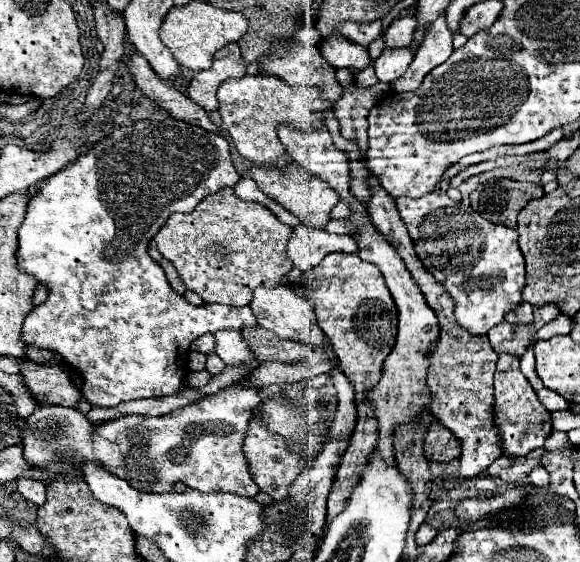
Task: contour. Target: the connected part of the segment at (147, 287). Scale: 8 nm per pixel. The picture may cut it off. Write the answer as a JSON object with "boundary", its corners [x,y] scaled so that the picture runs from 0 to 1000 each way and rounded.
{"boundary":[[[290,210],[283,217],[241,214],[241,217],[231,217],[231,221],[221,221],[221,224],[197,228],[183,246],[176,246],[166,260],[159,260],[155,270],[141,274],[138,285],[128,285],[124,292],[117,292],[114,299],[107,299],[100,310],[93,310],[90,317],[76,320],[72,331],[69,331],[69,338],[59,345],[62,352],[55,352],[52,363],[48,363],[48,377],[45,377],[45,388],[41,388],[41,395],[34,402],[34,416],[31,416],[34,434],[31,434],[31,452],[28,456],[31,456],[31,470],[34,470],[34,477],[41,484],[62,491],[62,498],[69,498],[72,505],[79,505],[86,512],[86,527],[83,527],[83,534],[76,541],[62,544],[45,564],[38,580],[38,607],[48,619],[86,623],[90,630],[100,630],[107,641],[114,641],[117,651],[145,673],[145,685],[140,690],[141,705],[162,724],[197,724],[207,719],[207,715],[221,715],[221,712],[276,708],[276,705],[303,701],[303,690],[317,683],[317,673],[321,673],[321,662],[324,662],[324,651],[321,648],[324,648],[328,612],[345,594],[355,594],[355,591],[372,591],[369,594],[372,598],[372,630],[390,648],[410,651],[410,648],[431,644],[434,641],[434,630],[431,630],[424,609],[417,605],[414,587],[421,580],[428,580],[428,584],[441,580],[441,566],[438,566],[434,552],[428,544],[403,548],[403,544],[383,544],[383,541],[328,544],[317,534],[317,527],[307,527],[293,512],[293,505],[290,505],[290,498],[283,491],[279,473],[272,466],[266,466],[259,459],[259,452],[255,452],[259,427],[286,399],[286,391],[293,388],[293,381],[300,381],[300,377],[331,377],[338,370],[338,363],[352,349],[359,349],[366,342],[376,342],[379,335],[390,335],[390,331],[407,331],[410,320],[414,320],[414,313],[403,302],[400,285],[397,285],[397,260],[393,260],[393,253],[379,238],[355,235],[355,231],[348,231],[341,224],[331,224],[331,221],[300,214],[300,210]]]}

